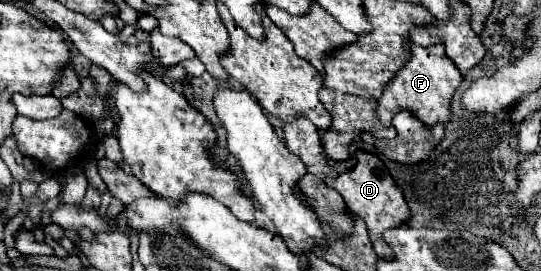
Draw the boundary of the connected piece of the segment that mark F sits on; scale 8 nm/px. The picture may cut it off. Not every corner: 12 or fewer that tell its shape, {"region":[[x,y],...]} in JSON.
{"region":[[443,44],[413,56],[377,102],[383,126],[411,110],[425,126],[451,120],[463,82]]}

